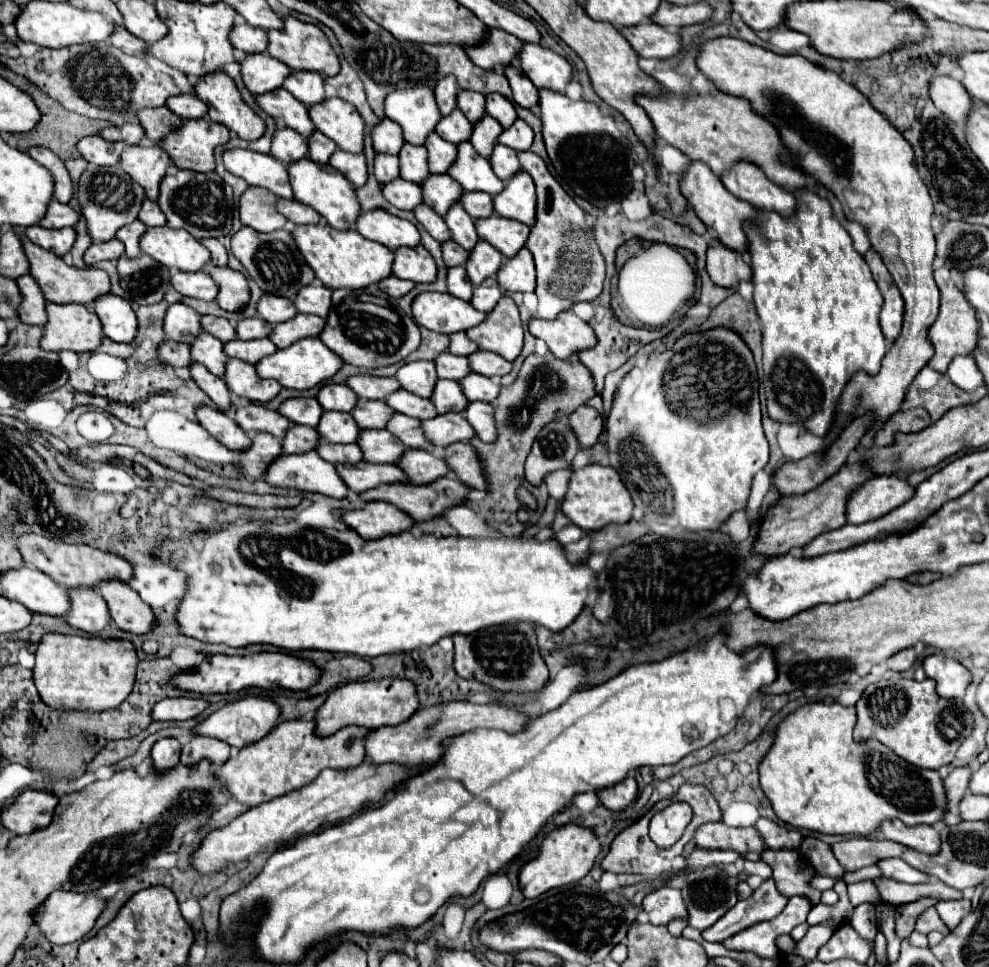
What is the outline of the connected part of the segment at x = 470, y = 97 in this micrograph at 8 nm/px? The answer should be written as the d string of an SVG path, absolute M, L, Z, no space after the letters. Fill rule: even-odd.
M458 91L458 107L470 123L476 123L484 115L484 95L476 91Z

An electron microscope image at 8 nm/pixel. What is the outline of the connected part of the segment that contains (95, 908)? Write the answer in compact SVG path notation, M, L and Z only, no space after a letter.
M54 891L46 903L42 903L40 907L36 907L36 911L32 913L34 919L34 927L54 945L66 945L66 943L74 943L80 941L96 923L98 915L104 909L104 899L92 895L92 893L72 893L72 891Z

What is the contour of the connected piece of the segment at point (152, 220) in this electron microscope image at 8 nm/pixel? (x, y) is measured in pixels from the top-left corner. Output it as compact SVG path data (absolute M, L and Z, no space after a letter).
M144 199L144 201L142 201L142 209L140 209L140 213L138 213L138 219L140 219L144 225L148 225L148 227L166 225L164 213L162 213L160 207L158 207L154 201L150 201L150 199Z

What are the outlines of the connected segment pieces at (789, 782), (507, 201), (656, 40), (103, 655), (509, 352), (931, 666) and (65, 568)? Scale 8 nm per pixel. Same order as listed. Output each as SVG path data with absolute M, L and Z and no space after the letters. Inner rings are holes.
M840 703L804 705L778 725L774 745L760 763L760 787L770 799L778 819L794 827L804 827L828 835L856 835L856 837L870 837L872 833L878 831L878 827L886 819L900 819L906 825L940 823L946 815L946 789L940 773L906 763L904 759L900 759L888 747L882 747L882 743L874 739L866 743L854 743L852 739L854 725L856 725L854 707L842 707Z
M520 171L506 183L506 187L494 197L494 211L506 219L520 221L524 225L534 223L536 193L534 183L526 171Z
M652 21L638 27L622 27L620 31L622 35L626 35L626 39L640 57L668 59L682 49L682 39L676 31L668 31L666 27Z
M50 633L44 635L36 649L34 685L44 703L54 709L104 711L118 707L132 691L136 677L136 649L126 639L98 639Z
M502 297L484 323L466 331L466 335L470 341L478 343L480 349L494 351L506 361L514 361L522 349L524 335L516 303L510 297Z
M930 655L922 663L928 677L936 681L936 691L944 699L964 699L968 685L972 683L972 673L958 661L944 655Z
M22 535L18 539L18 547L28 567L40 569L42 573L50 575L58 585L66 589L74 589L74 587L94 589L94 583L102 583L106 579L122 579L124 583L128 583L134 575L134 569L126 559L116 557L112 553L104 553L88 545L68 545L54 539L48 541L48 537L42 535Z

